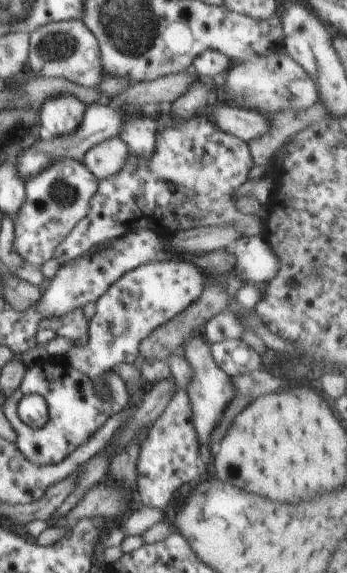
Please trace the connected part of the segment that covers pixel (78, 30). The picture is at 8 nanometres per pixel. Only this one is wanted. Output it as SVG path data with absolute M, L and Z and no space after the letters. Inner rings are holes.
M82 19L51 22L32 32L28 61L33 76L63 78L86 88L98 88L105 77L97 38Z

